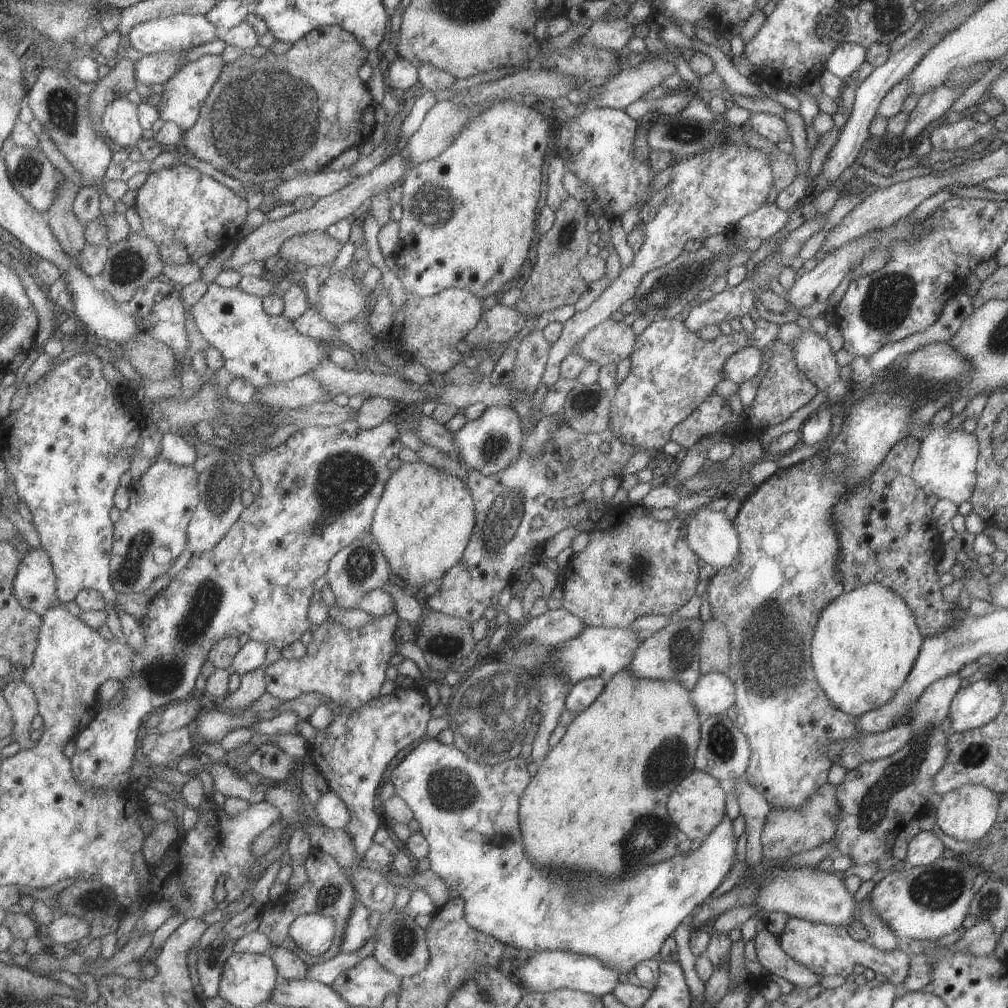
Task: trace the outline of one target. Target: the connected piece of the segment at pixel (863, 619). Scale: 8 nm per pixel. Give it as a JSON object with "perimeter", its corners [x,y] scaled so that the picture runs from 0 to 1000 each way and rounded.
{"perimeter":[[[860,578],[834,588],[813,607],[804,635],[806,664],[824,698],[849,711],[882,696],[900,673],[915,634],[894,592],[873,579]]]}

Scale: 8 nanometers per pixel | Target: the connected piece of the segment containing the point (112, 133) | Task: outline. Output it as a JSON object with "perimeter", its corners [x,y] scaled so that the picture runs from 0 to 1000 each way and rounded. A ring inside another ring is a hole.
{"perimeter":[[[114,96],[101,113],[101,124],[107,138],[118,143],[124,150],[134,147],[143,135],[144,128],[139,120],[137,104],[125,96]]]}

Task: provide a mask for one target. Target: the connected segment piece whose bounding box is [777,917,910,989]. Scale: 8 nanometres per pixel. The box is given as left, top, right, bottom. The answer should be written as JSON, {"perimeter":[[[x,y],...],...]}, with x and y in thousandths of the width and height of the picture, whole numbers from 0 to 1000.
{"perimeter":[[[781,910],[774,927],[771,928],[774,939],[789,954],[800,958],[812,969],[832,966],[838,970],[846,964],[848,956],[874,964],[878,970],[891,981],[903,961],[903,950],[895,940],[888,943],[874,944],[860,934],[847,933],[837,919],[824,919],[816,916],[803,915],[789,910]]]}

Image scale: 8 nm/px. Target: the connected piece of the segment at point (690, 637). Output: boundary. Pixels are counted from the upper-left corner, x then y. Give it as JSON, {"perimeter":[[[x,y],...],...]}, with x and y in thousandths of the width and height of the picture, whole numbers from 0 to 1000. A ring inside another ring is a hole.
{"perimeter":[[[688,614],[656,621],[634,638],[620,665],[630,674],[670,676],[680,685],[686,685],[696,669],[692,646],[695,622],[696,617]]]}

